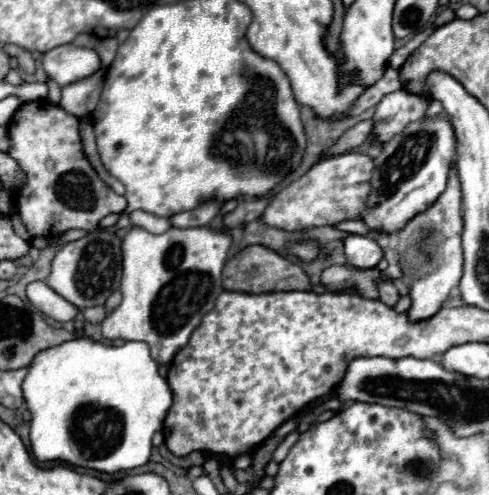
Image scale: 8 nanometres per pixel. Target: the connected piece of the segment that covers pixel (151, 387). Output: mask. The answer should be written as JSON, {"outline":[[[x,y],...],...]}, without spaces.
{"outline":[[[75,338],[39,352],[23,380],[23,396],[31,412],[31,450],[39,462],[67,462],[107,474],[145,466],[151,456],[153,436],[163,430],[163,420],[173,404],[173,392],[159,374],[159,364],[149,356],[145,342],[107,346],[91,338]]]}

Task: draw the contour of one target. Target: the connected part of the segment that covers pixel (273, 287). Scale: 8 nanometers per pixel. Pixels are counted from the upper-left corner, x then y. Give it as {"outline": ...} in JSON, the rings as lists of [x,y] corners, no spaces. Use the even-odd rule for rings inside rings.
{"outline":[[[247,246],[225,264],[223,288],[233,292],[263,294],[263,292],[283,292],[283,290],[311,290],[311,284],[301,266],[289,262],[287,258],[279,256],[277,252],[265,246]]]}

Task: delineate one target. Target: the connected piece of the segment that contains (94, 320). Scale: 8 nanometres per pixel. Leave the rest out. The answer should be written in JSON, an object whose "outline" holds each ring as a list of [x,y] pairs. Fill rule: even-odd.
{"outline":[[[103,306],[85,308],[85,310],[83,310],[83,316],[85,316],[87,322],[91,322],[91,324],[99,324],[99,322],[103,322],[103,318],[105,318],[105,308],[103,308]]]}

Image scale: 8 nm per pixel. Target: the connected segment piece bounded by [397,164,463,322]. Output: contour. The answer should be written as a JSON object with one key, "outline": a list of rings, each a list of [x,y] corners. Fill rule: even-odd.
{"outline":[[[455,164],[449,172],[447,190],[437,198],[433,208],[421,212],[421,216],[413,216],[399,236],[397,258],[403,272],[409,272],[411,282],[411,308],[407,312],[411,322],[427,320],[439,312],[443,302],[447,300],[451,288],[455,288],[461,280],[463,272],[463,252],[461,252],[461,232],[463,232],[463,218],[461,218],[461,188]]]}

